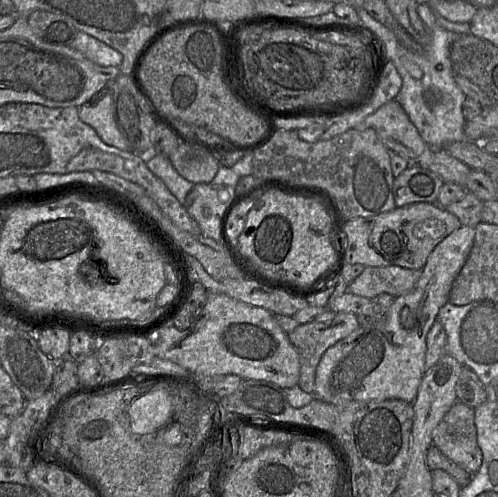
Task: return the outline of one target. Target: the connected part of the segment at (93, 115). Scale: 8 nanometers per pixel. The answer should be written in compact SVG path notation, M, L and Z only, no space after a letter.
M105 91L94 101L80 106L79 118L90 125L107 145L131 152L131 146L116 126L111 92Z

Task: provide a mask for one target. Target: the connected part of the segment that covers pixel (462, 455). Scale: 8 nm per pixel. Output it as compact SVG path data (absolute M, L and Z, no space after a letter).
M457 401L434 429L432 440L445 456L473 475L482 463L474 418L474 408Z

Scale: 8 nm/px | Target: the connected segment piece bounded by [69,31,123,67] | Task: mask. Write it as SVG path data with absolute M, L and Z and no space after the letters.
M79 31L69 47L81 52L87 59L100 66L120 67L123 56L104 42Z

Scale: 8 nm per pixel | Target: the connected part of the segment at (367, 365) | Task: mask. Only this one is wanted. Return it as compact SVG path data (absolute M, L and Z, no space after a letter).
M461 225L436 245L430 253L414 289L395 298L383 319L378 323L360 326L346 338L331 346L316 368L314 399L326 403L355 401L383 401L399 399L412 403L417 395L425 371L426 337L433 326L440 308L449 301L454 280L462 269L473 246L475 228Z

